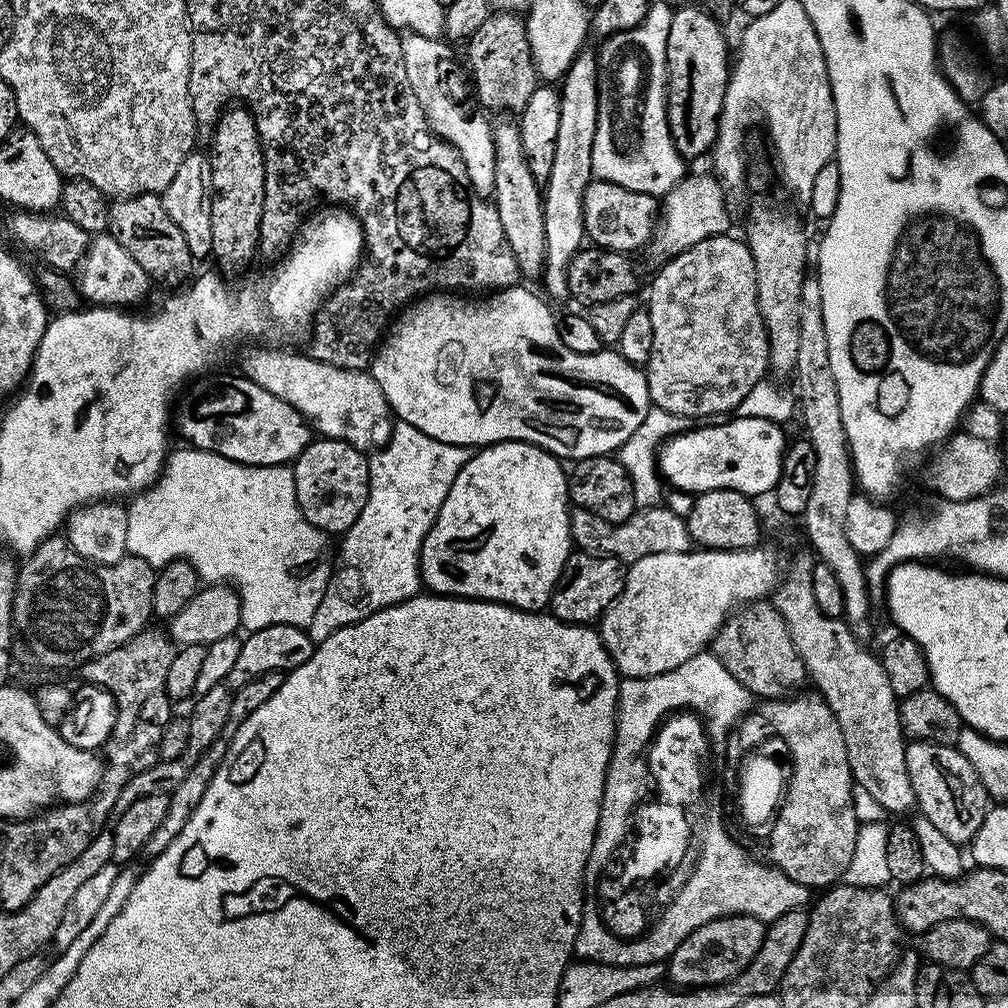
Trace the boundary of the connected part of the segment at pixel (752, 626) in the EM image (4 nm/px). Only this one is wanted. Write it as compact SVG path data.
M767 599L737 607L716 631L710 651L753 697L784 698L795 693L795 688L806 680L804 663L790 638L790 630L786 630L786 622L775 603Z

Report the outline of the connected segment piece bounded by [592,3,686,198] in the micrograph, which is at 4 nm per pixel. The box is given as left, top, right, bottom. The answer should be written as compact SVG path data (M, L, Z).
M653 3L649 7L648 15L644 18L644 23L633 28L630 33L630 39L644 51L643 63L652 71L652 88L648 88L648 104L644 104L644 141L641 142L641 152L628 158L618 158L610 150L609 136L606 135L606 126L601 123L594 134L594 162L592 163L593 173L598 174L599 179L609 180L615 184L621 184L623 188L632 188L634 191L642 191L654 197L663 197L665 192L671 188L686 175L685 157L680 155L676 144L672 140L672 128L668 125L668 63L666 62L666 34L670 34L670 22L672 21L673 9L663 8L662 5Z

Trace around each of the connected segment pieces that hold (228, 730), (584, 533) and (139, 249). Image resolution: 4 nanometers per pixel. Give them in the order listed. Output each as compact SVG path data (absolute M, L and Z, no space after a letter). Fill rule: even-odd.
M282 672L262 674L258 678L246 682L246 686L233 691L232 701L230 702L230 716L226 718L226 726L222 726L220 737L200 755L198 762L194 762L194 766L190 768L190 774L186 774L186 778L182 778L182 782L178 782L178 786L169 795L166 818L162 818L162 826L158 826L158 830L154 830L154 834L150 834L150 842L146 842L143 851L145 857L151 858L162 854L162 850L166 850L166 846L170 846L170 842L174 842L174 838L178 838L178 834L182 830L182 826L186 826L190 814L194 814L198 802L202 802L202 794L206 794L206 786L210 786L210 778L214 778L214 774L226 754L228 743L234 738L238 726L242 726L242 722L246 722L250 713L258 710L258 706L262 706L262 702L266 702L276 693L278 686L282 686L284 678L285 673Z
M579 506L568 513L572 543L581 552L597 552L599 556L613 556L631 566L639 560L646 560L650 554L687 553L693 547L688 533L688 521L683 515L671 512L663 506L637 507L630 518L613 522Z
M147 192L113 199L110 203L108 232L120 243L122 250L126 250L126 254L130 254L130 258L134 258L142 270L146 270L153 281L161 280L164 284L180 286L193 275L194 257L190 254L190 246L186 246L182 230L178 230L170 214L166 214L166 206L162 206L157 193Z

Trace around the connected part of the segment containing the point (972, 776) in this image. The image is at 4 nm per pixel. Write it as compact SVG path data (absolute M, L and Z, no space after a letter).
M913 740L905 747L904 753L919 815L934 822L935 828L946 834L950 842L971 845L990 807L990 795L974 766L956 746L934 744L931 740Z

